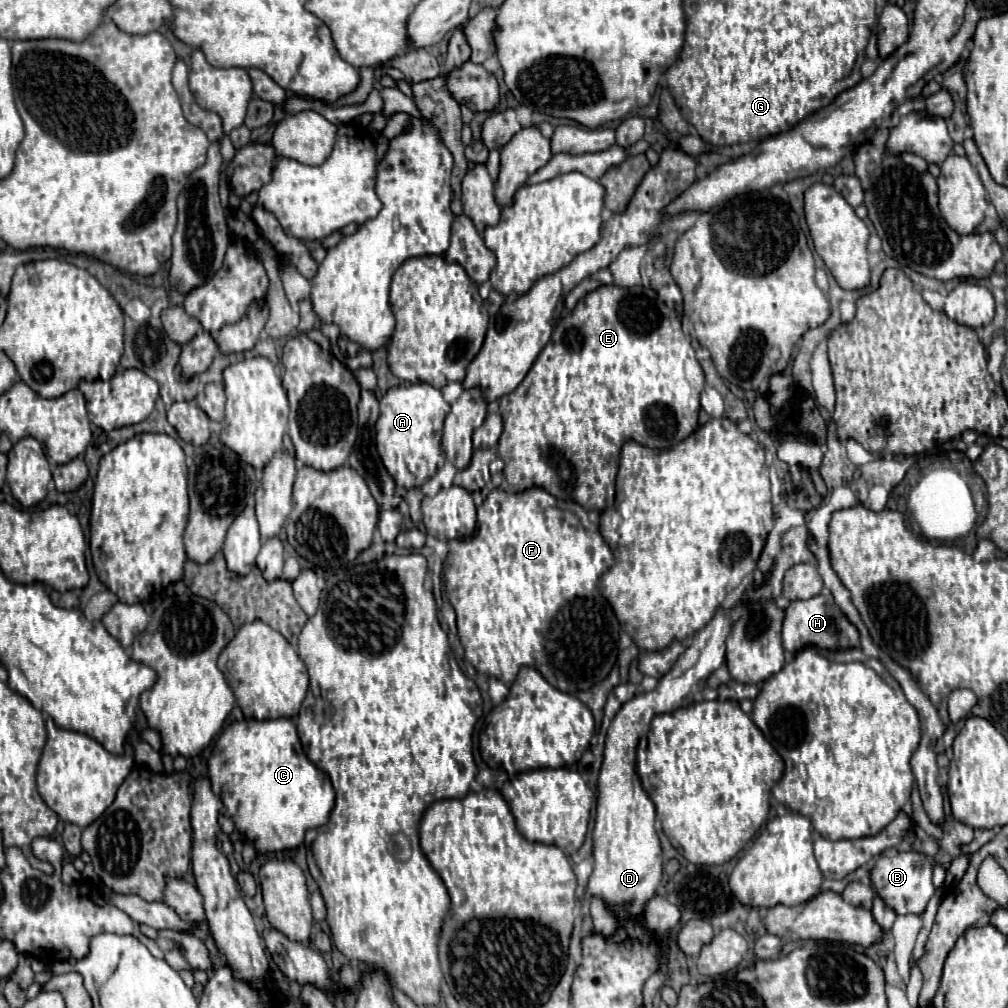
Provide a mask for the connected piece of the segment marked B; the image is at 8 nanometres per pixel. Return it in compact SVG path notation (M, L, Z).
M898 851L890 855L878 857L874 867L870 869L870 881L876 891L876 895L898 915L922 915L930 897L934 895L932 885L932 863L926 861L922 853L910 853L910 851Z

